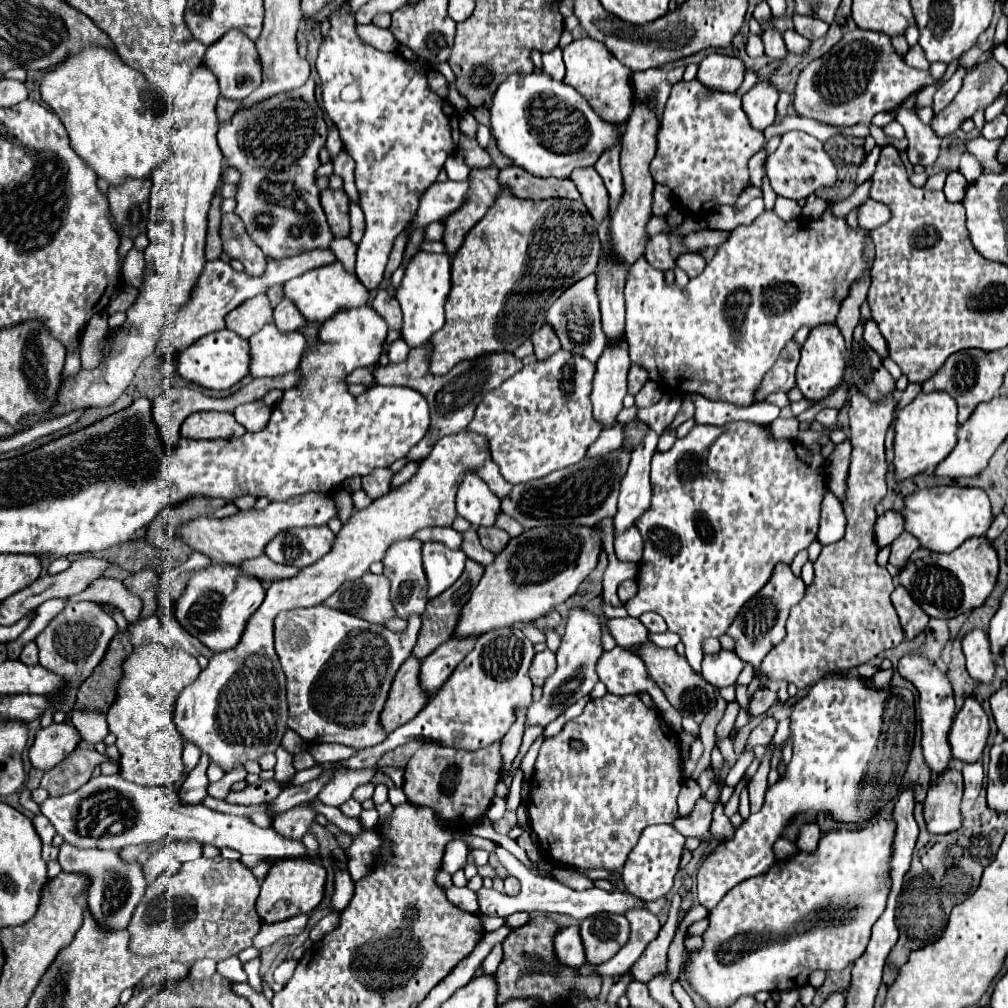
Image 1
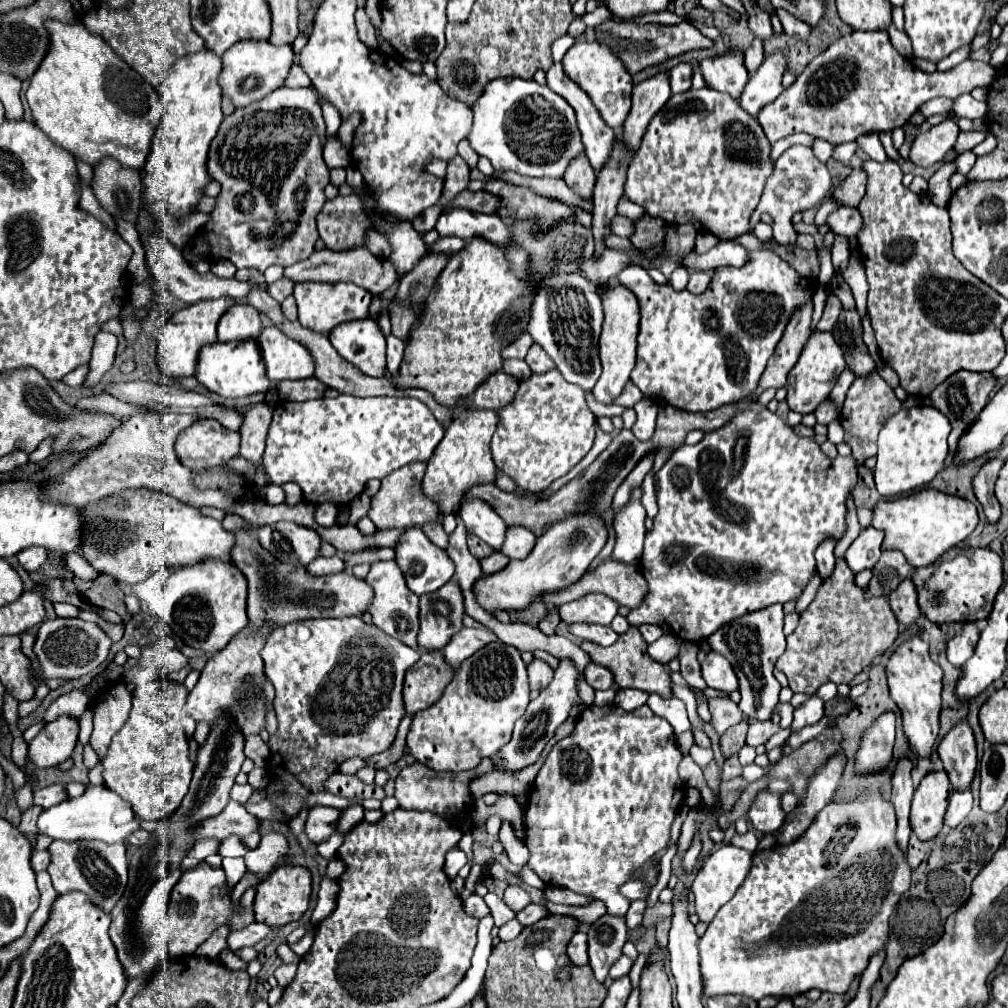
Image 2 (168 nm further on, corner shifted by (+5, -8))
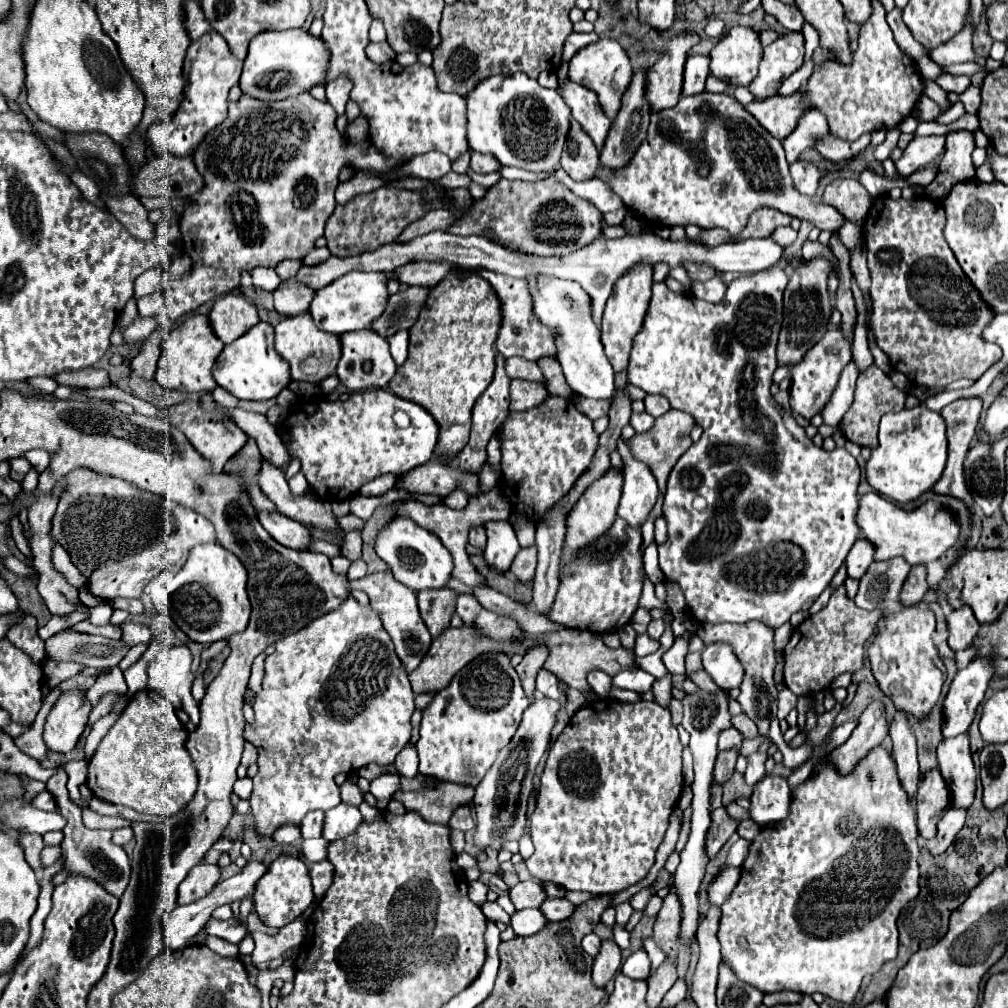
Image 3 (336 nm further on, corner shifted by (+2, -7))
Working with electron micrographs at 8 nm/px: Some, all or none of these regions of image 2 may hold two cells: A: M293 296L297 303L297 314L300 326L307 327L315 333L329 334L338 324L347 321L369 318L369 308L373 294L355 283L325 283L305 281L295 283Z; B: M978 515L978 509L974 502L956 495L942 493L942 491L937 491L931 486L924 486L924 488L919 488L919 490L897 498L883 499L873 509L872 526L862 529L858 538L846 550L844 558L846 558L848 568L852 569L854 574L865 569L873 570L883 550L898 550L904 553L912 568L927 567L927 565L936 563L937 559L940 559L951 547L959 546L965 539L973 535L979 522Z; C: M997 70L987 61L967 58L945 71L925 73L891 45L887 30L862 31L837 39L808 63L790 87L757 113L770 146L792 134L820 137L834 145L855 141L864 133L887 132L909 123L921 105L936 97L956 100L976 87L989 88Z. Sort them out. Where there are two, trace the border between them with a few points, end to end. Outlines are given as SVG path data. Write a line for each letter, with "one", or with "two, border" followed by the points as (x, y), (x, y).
A: one
B: two, border (872, 527), (879, 529), (884, 534), (881, 544), (883, 549)
C: one

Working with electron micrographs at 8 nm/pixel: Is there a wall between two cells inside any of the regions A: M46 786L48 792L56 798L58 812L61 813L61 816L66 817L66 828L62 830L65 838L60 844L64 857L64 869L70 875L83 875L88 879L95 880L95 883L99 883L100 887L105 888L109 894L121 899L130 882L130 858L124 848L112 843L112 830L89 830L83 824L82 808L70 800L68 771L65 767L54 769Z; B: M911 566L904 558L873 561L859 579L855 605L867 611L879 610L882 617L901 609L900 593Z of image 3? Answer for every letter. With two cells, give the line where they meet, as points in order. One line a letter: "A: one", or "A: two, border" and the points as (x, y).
A: one
B: one

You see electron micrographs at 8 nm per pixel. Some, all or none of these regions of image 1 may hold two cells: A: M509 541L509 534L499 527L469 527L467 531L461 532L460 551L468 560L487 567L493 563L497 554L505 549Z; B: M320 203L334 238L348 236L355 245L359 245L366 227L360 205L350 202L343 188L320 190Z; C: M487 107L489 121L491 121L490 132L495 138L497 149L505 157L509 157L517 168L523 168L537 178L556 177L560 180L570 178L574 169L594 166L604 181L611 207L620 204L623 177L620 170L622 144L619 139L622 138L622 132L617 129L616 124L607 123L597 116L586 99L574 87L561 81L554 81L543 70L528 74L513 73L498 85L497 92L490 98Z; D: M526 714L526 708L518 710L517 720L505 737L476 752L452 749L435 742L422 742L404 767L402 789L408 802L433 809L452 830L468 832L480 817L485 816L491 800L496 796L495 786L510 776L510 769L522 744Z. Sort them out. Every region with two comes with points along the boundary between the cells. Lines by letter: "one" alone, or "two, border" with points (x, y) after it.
A: two, border (476, 528), (475, 532), (480, 544), (495, 556)
B: two, border (350, 202), (349, 219), (349, 235)
C: two, border (618, 141), (609, 145), (600, 154), (594, 162), (594, 166)
D: two, border (500, 741), (501, 760), (501, 779)

